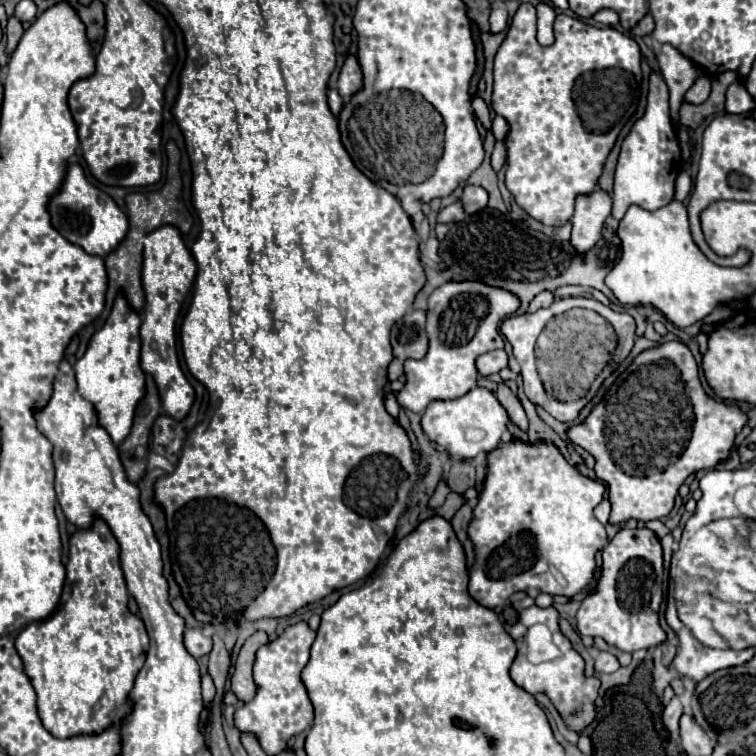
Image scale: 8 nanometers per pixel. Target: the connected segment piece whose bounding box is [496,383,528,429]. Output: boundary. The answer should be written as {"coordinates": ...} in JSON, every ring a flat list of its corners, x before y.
{"coordinates":[[500,383,500,385,498,385,496,397,498,397,498,401,504,405,504,409,508,411,510,419,512,419,520,429,528,429,528,417,526,417,526,411,524,411,520,399,516,397,516,393,512,393,510,387,508,387,506,383]]}

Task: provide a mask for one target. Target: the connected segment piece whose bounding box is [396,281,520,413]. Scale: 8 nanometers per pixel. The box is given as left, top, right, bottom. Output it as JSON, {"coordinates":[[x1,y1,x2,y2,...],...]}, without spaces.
{"coordinates":[[446,281,428,297,428,339,430,347,424,359,408,359,404,363,406,385,396,393,398,403,404,409,422,413,432,401,458,399,476,387,478,369,476,357,504,347,500,323,508,315,516,313,520,299,508,289,496,289,482,281]]}

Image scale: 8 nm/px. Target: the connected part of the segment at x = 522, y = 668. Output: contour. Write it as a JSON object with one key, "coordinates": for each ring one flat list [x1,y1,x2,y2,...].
{"coordinates":[[528,607,524,611,519,612,519,620,530,627,534,623,544,623,550,627,550,631,554,633,554,645,562,651,562,657,558,661,552,661,552,663,540,663,540,665,534,665,530,663,524,655,516,655,512,667,510,667,510,677,512,681,522,687,524,691,528,691,530,695,538,695,538,693,546,693,548,699,552,701,552,705,556,707,556,711,560,713,560,717,564,719,566,727,570,731,576,731,576,733,582,733,594,719,596,719,596,697,598,697,598,689,600,689,600,679,588,679,584,675,584,659,574,651,574,647,570,645,570,641,560,633,560,627,558,627,558,611,554,607]]}

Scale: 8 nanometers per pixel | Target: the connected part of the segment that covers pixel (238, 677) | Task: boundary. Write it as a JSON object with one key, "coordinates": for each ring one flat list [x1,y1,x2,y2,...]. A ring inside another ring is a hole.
{"coordinates":[[256,631,252,637,246,639,246,643,240,649,240,655,236,659,236,673,232,677,232,691,240,701,252,701,256,695,256,683,252,677,252,665,256,659,256,651,266,645,270,637,264,631]]}

